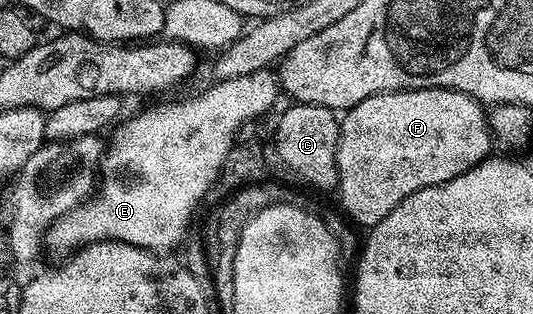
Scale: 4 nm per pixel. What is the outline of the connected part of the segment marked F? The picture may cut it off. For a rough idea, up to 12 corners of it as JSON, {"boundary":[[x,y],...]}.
{"boundary":[[393,90],[340,122],[345,212],[406,196],[486,161],[489,115],[457,90]]}

